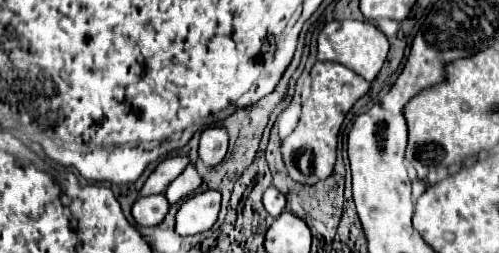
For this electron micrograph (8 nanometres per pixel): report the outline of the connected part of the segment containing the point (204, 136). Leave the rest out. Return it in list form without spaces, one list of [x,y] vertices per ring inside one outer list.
[[[207,127],[201,133],[199,157],[205,163],[205,167],[215,167],[217,163],[223,161],[227,153],[227,143],[229,143],[229,135],[223,127]]]

